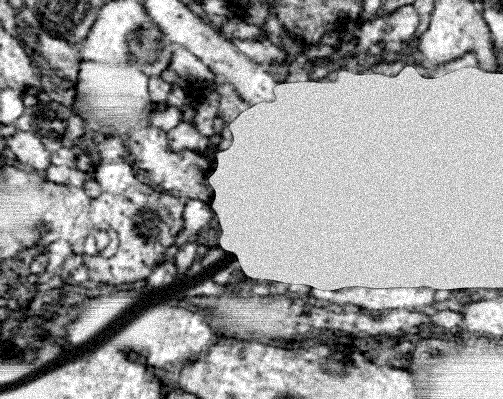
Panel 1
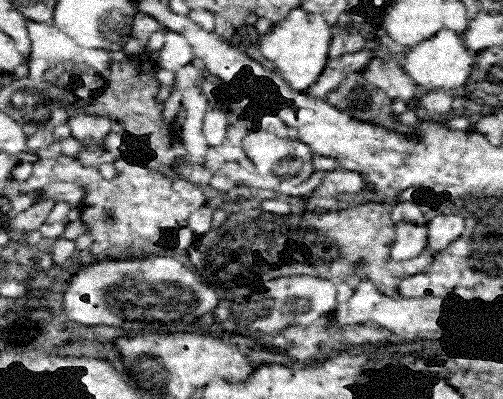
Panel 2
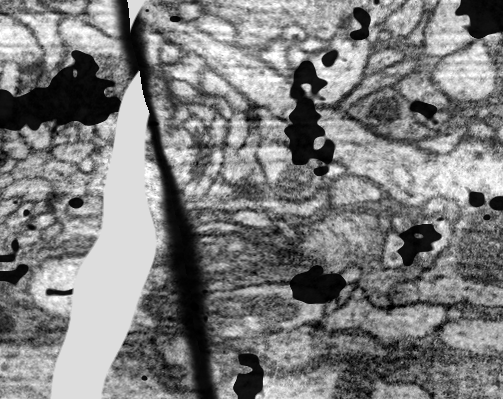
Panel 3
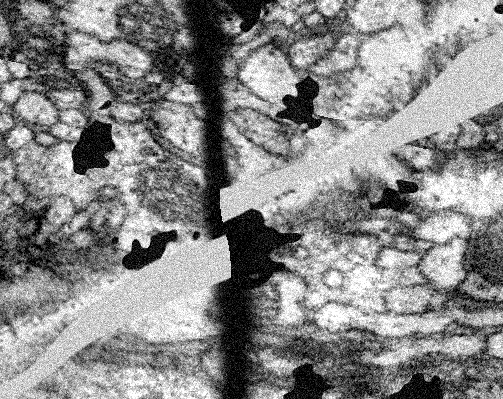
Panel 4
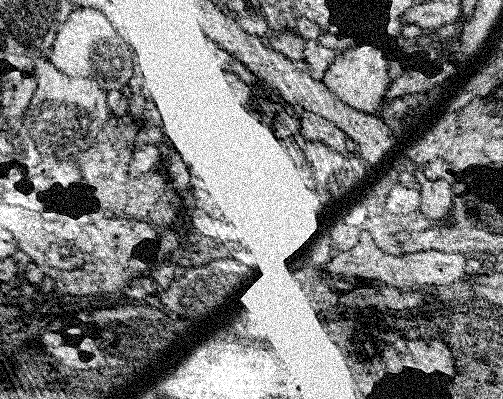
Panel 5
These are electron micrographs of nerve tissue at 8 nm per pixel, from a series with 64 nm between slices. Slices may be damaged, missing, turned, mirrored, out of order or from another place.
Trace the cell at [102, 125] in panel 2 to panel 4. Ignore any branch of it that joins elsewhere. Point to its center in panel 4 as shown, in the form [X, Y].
[125, 112]

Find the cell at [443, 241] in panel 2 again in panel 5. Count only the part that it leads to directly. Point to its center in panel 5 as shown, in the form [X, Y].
[436, 198]

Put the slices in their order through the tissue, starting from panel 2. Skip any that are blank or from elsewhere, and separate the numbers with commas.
2, 3, 5, 1, 4

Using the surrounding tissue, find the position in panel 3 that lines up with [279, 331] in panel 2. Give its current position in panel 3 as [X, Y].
[259, 338]

